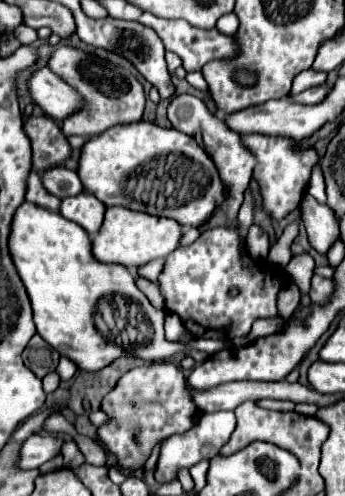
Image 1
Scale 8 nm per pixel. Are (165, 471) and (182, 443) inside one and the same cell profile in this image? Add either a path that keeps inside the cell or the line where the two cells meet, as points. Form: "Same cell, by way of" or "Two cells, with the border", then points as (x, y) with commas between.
Same cell, by way of (170, 457)

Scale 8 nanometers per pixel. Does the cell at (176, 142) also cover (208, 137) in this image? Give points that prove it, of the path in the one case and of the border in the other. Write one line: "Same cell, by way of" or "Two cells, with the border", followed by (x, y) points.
Two cells, with the border (171, 127), (194, 138), (208, 153), (208, 156), (213, 157), (224, 184), (229, 187), (229, 200), (226, 200), (223, 212)

